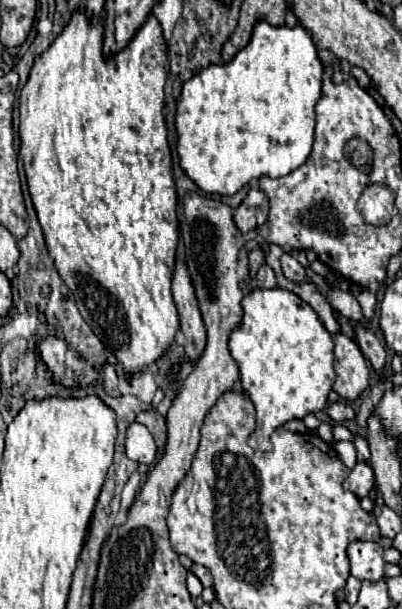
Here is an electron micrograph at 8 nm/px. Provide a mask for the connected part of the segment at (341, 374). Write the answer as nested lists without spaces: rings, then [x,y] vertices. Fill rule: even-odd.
[[[338,333],[334,335],[334,345],[336,345],[334,347],[334,357],[336,357],[334,359],[334,371],[336,371],[334,391],[346,401],[354,401],[368,387],[370,371],[366,367],[366,361],[358,345],[352,339]]]

